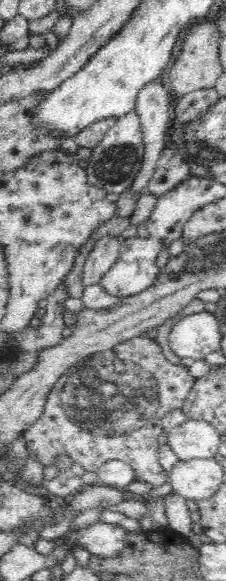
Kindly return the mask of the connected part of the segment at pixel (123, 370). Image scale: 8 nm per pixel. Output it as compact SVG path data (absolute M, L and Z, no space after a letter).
M140 336L129 339L124 343L119 343L112 349L92 354L91 356L77 361L74 365L71 365L60 376L60 379L57 380L56 385L52 387L52 391L48 393L46 405L40 419L38 419L32 427L29 427L23 433L28 453L33 453L45 467L53 465L60 453L67 453L70 458L72 458L72 462L80 464L80 466L84 468L85 472L96 473L98 472L98 469L104 465L104 463L120 460L124 461L130 468L133 469L134 479L152 484L152 489L160 487L163 483L168 482L168 473L164 472L164 468L162 468L162 465L160 464L158 455L161 445L157 443L157 437L162 435L163 432L161 421L166 413L170 413L170 411L174 411L175 409L181 409L183 403L188 397L189 391L193 388L195 379L190 375L186 366L172 364L168 361L168 359L166 359L166 357L164 357L164 353L162 351L164 351L164 349L162 349L155 339L148 338L147 336Z

